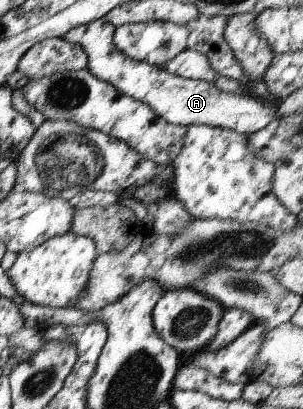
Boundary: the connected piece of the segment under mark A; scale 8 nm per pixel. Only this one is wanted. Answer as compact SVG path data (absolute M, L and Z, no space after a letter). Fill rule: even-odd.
M102 17L65 32L62 38L66 42L80 45L85 50L86 70L94 78L107 82L117 90L117 93L149 106L149 109L165 122L185 127L205 124L249 135L264 128L276 118L278 102L261 100L246 89L238 94L222 92L214 84L181 78L161 70L161 67L125 58L125 54L114 48L113 34L114 27Z

